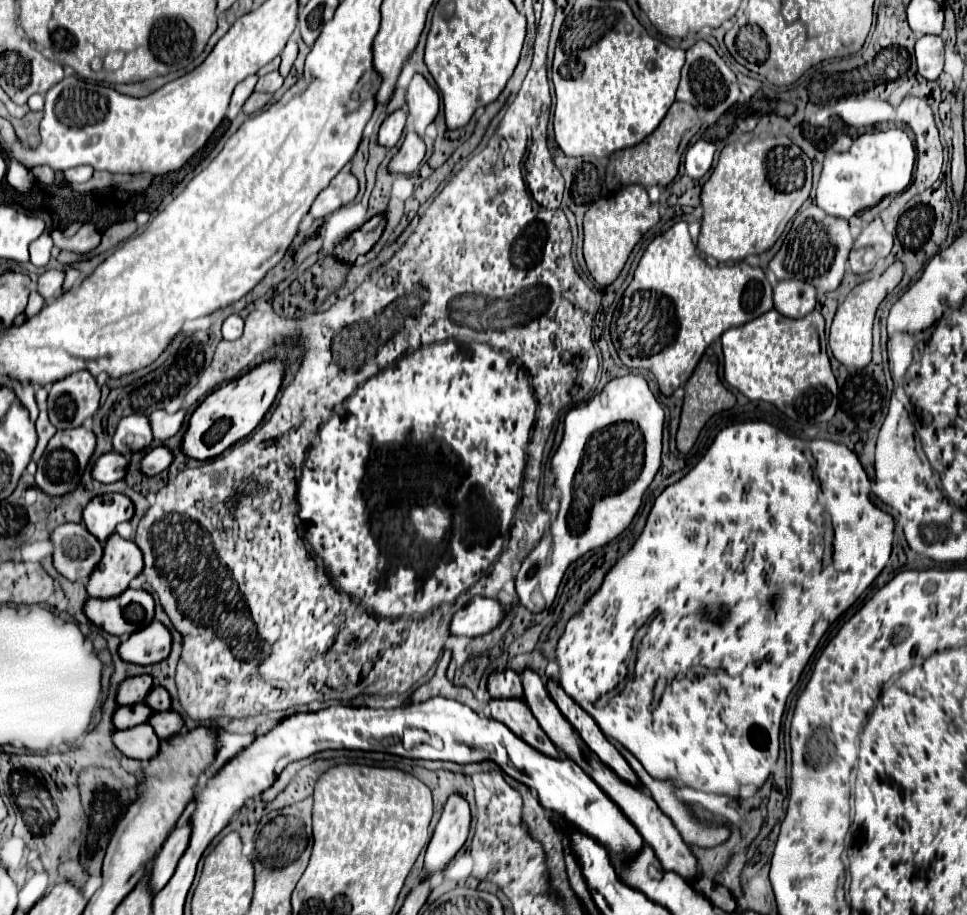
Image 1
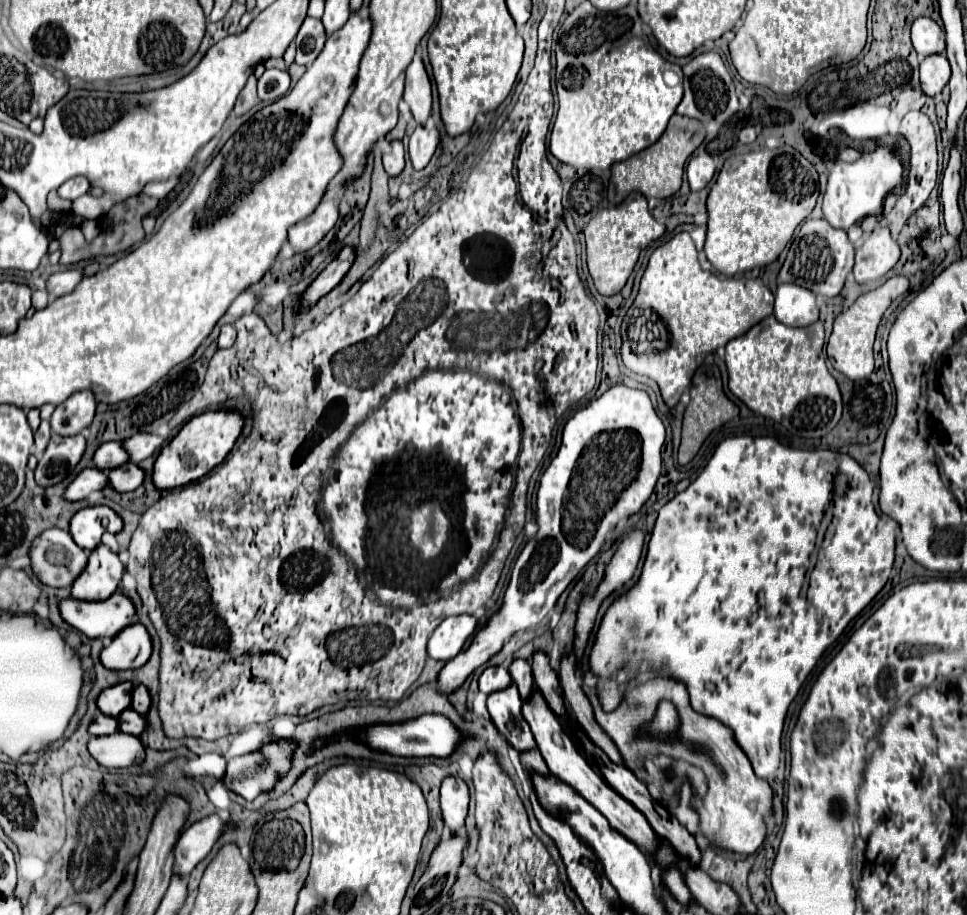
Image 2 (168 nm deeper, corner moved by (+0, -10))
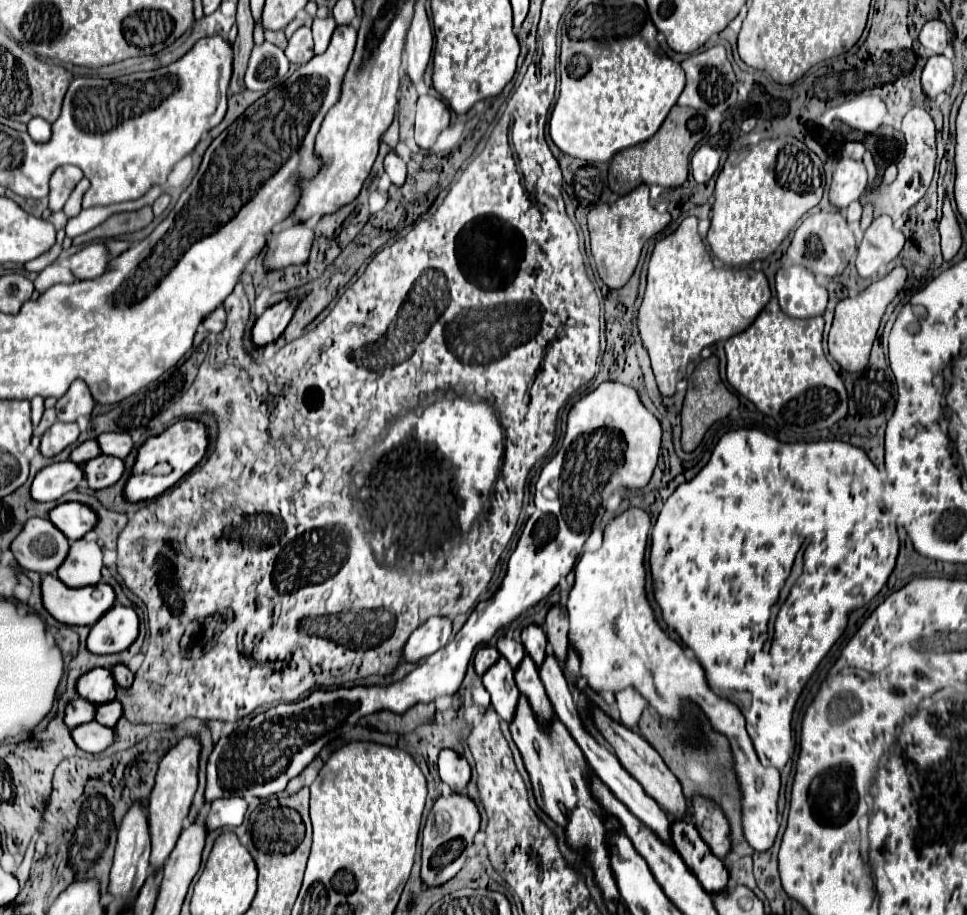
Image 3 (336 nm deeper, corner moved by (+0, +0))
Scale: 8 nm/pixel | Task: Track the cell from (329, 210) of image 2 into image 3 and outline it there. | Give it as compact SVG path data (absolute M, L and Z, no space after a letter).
M290 224L282 230L268 246L268 254L264 256L264 266L268 272L282 270L292 264L304 264L310 254L310 246L314 240L314 230L308 224Z

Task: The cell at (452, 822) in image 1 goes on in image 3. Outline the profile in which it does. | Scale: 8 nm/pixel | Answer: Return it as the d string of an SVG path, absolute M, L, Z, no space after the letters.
M442 750L438 756L440 778L452 788L452 792L462 792L470 780L470 764L464 756L454 750Z

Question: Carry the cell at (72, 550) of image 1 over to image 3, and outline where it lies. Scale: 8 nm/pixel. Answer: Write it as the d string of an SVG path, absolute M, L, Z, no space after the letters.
M30 518L10 544L10 550L24 570L44 576L58 570L70 550L70 542L50 520Z

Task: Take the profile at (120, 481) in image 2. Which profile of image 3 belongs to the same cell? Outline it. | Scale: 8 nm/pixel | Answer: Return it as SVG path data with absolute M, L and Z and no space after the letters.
M100 454L94 460L88 460L84 466L84 478L92 490L108 488L112 486L124 472L124 462L114 456Z

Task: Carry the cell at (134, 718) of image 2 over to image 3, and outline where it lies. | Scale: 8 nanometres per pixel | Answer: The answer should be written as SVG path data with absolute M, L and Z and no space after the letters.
M112 700L110 704L100 704L100 706L96 706L94 720L96 720L98 724L104 724L104 726L110 726L110 728L112 728L112 726L118 722L120 716L122 716L122 706L120 706L120 702Z

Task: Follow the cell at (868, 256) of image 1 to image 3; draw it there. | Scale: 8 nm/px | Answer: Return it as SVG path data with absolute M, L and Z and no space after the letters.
M878 216L858 246L856 270L862 278L874 276L882 266L892 262L904 246L904 234L892 226L890 216Z

